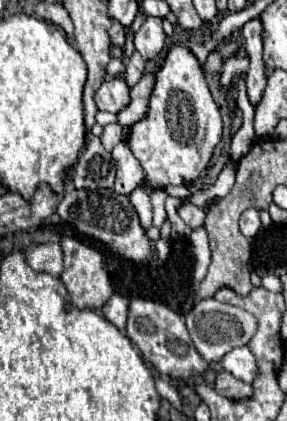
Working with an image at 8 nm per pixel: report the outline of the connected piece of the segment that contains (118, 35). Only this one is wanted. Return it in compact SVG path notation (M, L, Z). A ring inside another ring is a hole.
M113 21L111 29L109 29L109 37L111 37L113 45L119 45L123 49L123 43L125 43L125 29L123 29L123 25L119 25L117 21Z

